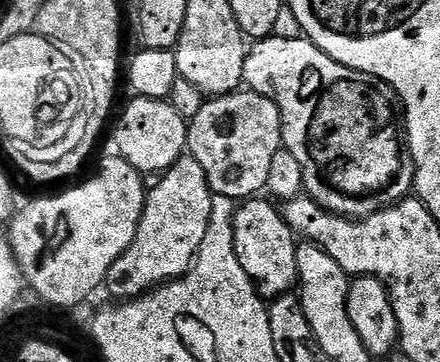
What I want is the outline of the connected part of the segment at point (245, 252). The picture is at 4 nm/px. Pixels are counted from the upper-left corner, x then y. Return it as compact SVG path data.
M246 199L238 204L237 214L233 216L233 226L235 227L235 255L243 266L243 271L247 271L247 275L253 281L259 296L262 299L272 299L282 297L284 293L294 292L298 284L297 246L299 241L291 226L285 222L282 210L269 199Z

